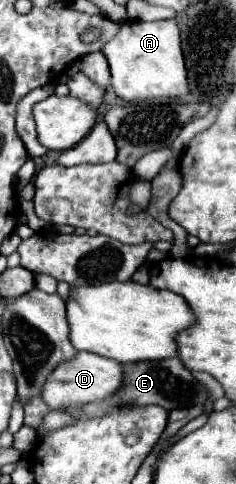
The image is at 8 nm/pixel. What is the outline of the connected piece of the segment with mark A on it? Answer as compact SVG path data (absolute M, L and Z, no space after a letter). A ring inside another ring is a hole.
M175 20L159 22L125 22L119 34L103 50L111 68L111 86L125 102L153 98L183 98L187 88L187 70L181 52L181 38Z

